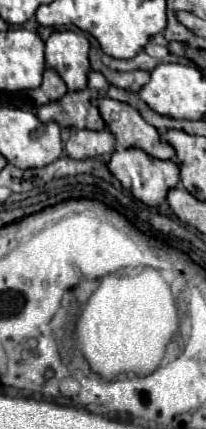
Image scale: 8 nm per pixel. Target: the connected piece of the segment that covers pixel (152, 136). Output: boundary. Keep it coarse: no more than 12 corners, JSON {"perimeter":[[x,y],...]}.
{"perimeter":[[96,99],[120,147],[138,147],[156,159],[174,149],[134,107]]}

